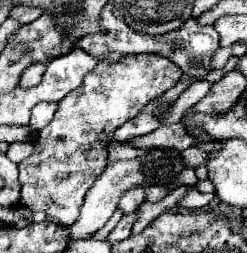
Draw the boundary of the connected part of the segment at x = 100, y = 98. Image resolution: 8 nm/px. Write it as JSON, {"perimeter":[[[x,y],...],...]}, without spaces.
{"perimeter":[[[132,54],[116,62],[100,62],[78,92],[62,98],[52,122],[34,138],[34,152],[18,164],[22,204],[32,212],[46,212],[62,226],[72,226],[94,180],[106,168],[108,134],[134,118],[150,100],[178,84],[182,70],[166,56]]]}

